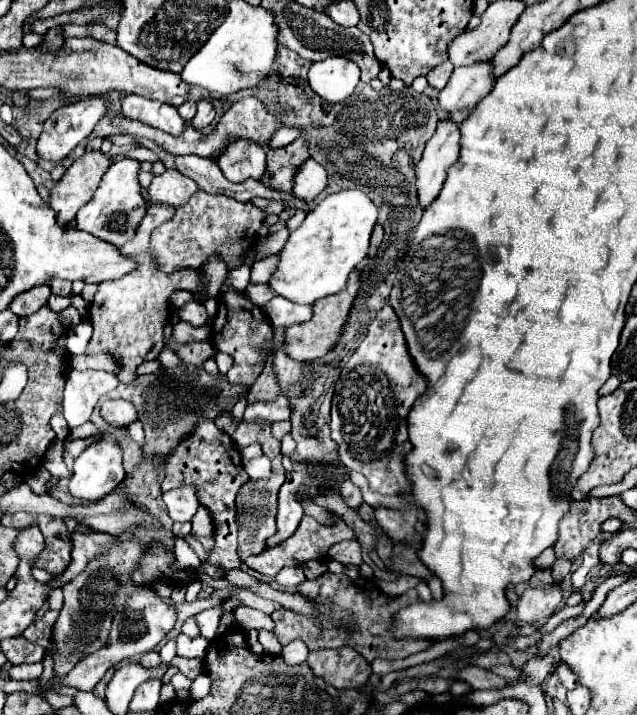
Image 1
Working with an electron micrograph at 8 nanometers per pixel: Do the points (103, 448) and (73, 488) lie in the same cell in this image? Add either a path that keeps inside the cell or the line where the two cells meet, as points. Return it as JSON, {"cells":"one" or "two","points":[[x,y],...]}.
{"cells":"one","points":[[99,474]]}

